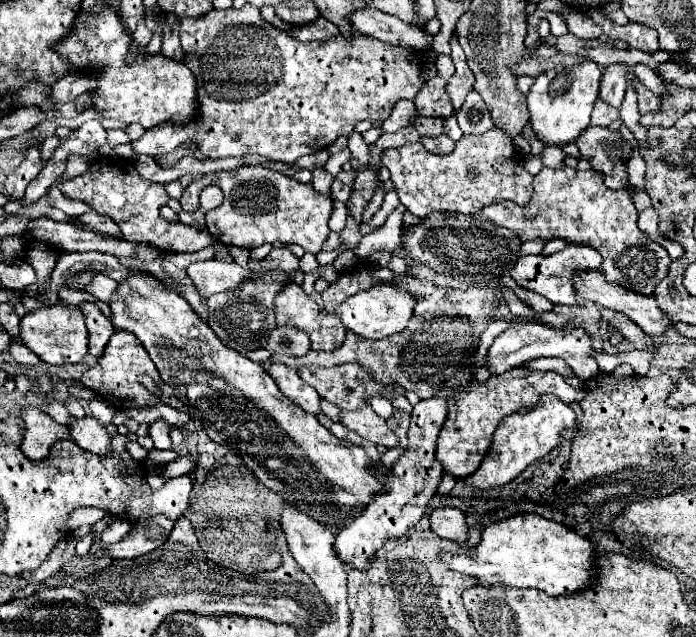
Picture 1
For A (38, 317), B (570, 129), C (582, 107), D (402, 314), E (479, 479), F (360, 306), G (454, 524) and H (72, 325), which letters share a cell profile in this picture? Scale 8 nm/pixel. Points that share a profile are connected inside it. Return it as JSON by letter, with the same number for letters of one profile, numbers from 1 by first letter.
{"A":1,"B":2,"C":2,"D":3,"E":4,"F":3,"G":5,"H":1}

